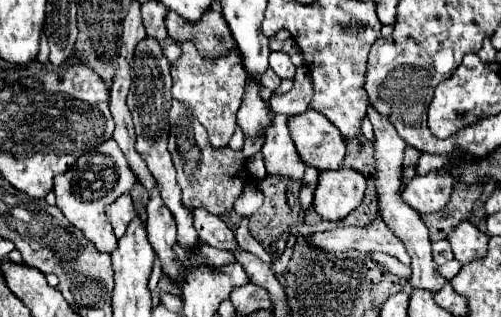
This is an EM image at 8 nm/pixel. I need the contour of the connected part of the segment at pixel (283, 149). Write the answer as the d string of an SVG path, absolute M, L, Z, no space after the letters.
M289 115L273 117L273 125L267 129L267 137L265 137L265 145L261 153L263 153L269 175L281 175L287 179L303 179L305 165L301 163L301 157L297 155L297 149L293 147L287 119Z

